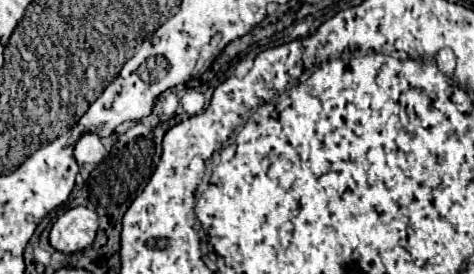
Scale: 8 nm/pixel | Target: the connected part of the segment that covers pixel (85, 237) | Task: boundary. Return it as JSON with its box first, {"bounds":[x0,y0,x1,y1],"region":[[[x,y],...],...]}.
{"bounds":[50,206,98,254],"region":[[[76,206],[54,222],[50,230],[50,246],[62,254],[74,254],[94,242],[98,230],[98,214],[86,206]]]}

